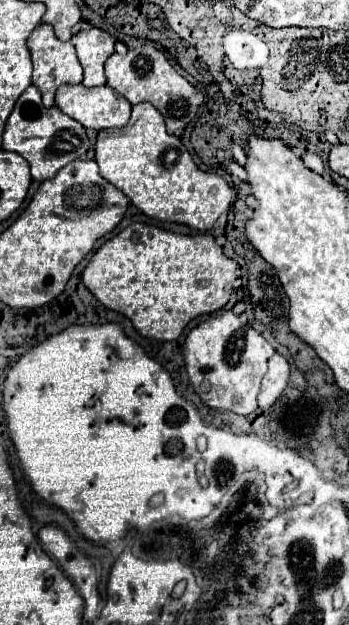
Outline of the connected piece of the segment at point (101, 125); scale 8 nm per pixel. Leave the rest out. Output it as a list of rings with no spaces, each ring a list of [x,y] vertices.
[[[64,84],[56,90],[56,106],[84,128],[106,130],[124,128],[130,120],[130,104],[118,98],[110,86],[86,88],[82,84]]]

